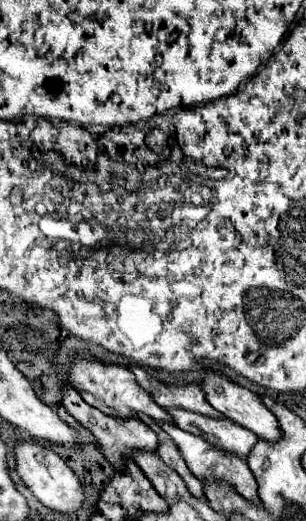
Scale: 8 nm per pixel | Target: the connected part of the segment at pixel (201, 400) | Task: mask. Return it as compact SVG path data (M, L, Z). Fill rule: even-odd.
M152 379L152 387L154 387L154 401L160 407L172 409L172 407L182 407L200 415L210 415L216 419L224 419L224 415L220 411L216 411L208 401L204 391L198 385L188 385L188 387L168 387L162 385L158 381Z

